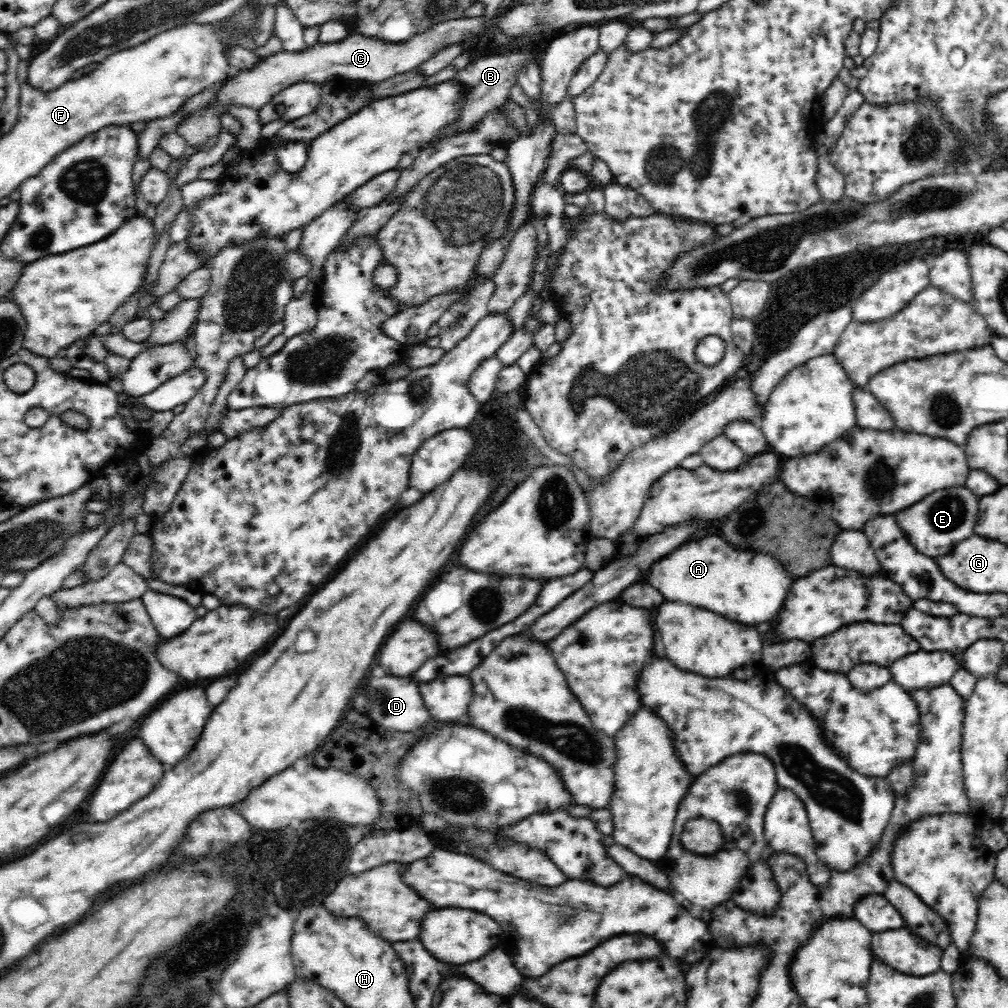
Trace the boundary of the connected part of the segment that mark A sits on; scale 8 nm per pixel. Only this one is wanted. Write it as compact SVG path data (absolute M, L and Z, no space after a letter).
M718 536L680 546L676 552L656 562L648 574L648 584L660 590L666 600L706 608L746 625L772 620L784 604L792 582L790 574L774 556L740 552Z

